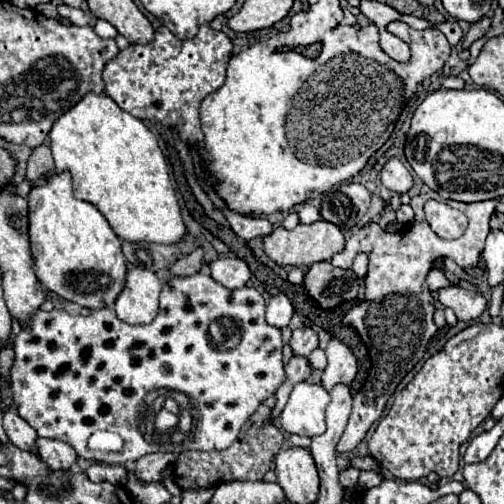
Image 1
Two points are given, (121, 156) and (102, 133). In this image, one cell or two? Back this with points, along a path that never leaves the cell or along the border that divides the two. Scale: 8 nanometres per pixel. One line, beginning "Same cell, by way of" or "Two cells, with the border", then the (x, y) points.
Same cell, by way of (110, 146)

